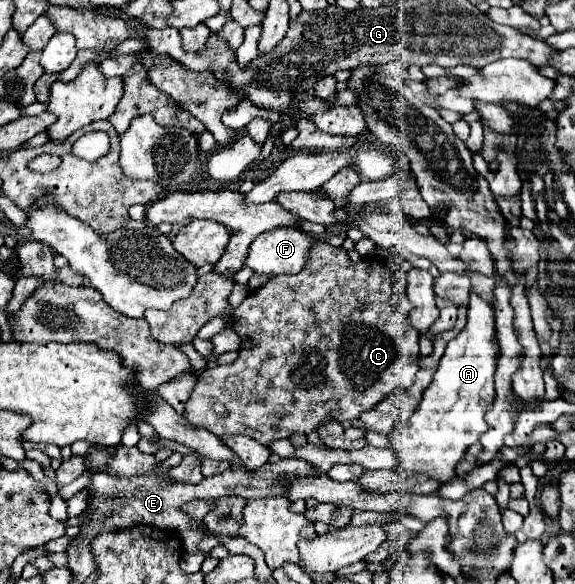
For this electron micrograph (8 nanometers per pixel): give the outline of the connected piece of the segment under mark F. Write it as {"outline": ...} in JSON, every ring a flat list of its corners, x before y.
{"outline":[[272,229,252,241,246,265,256,275,268,277,298,273,308,259,310,243,310,237,300,229]]}

